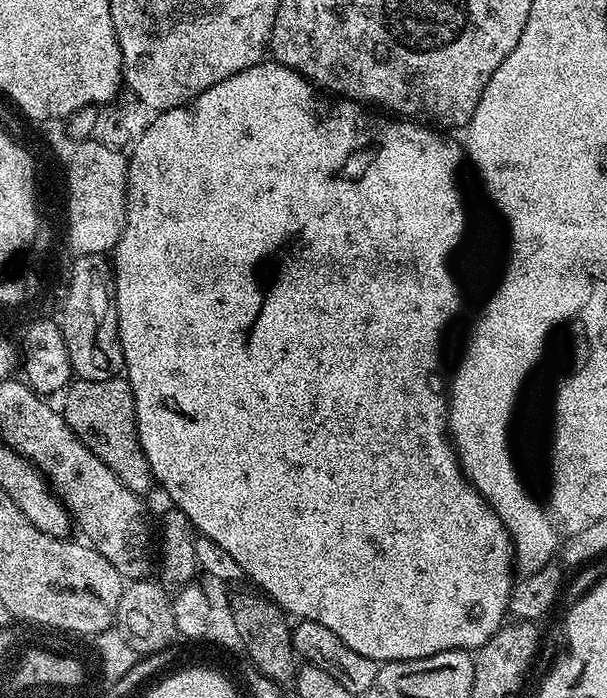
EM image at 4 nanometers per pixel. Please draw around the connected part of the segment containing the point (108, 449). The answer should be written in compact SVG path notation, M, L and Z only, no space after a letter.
M112 376L108 380L77 379L63 396L64 421L68 423L70 430L74 430L77 438L95 456L102 458L102 462L106 462L110 470L114 470L122 486L148 494L148 491L154 488L154 481L150 462L146 462L146 454L136 433L136 403L127 379L120 376Z

